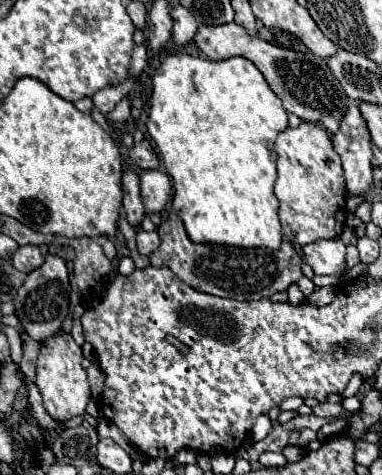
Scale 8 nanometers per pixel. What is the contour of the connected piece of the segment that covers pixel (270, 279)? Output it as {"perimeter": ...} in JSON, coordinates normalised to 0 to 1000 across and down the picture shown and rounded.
{"perimeter":[[[442,448],[432,465],[411,478],[421,499],[416,524],[390,537],[401,562],[437,558],[505,608],[568,625],[620,629],[620,634],[662,634],[709,625],[730,613],[746,613],[762,596],[783,592],[788,575],[788,537],[757,507],[741,507],[736,524],[631,524],[594,516],[552,516],[552,512],[505,512],[484,491],[474,461],[458,448]]]}

